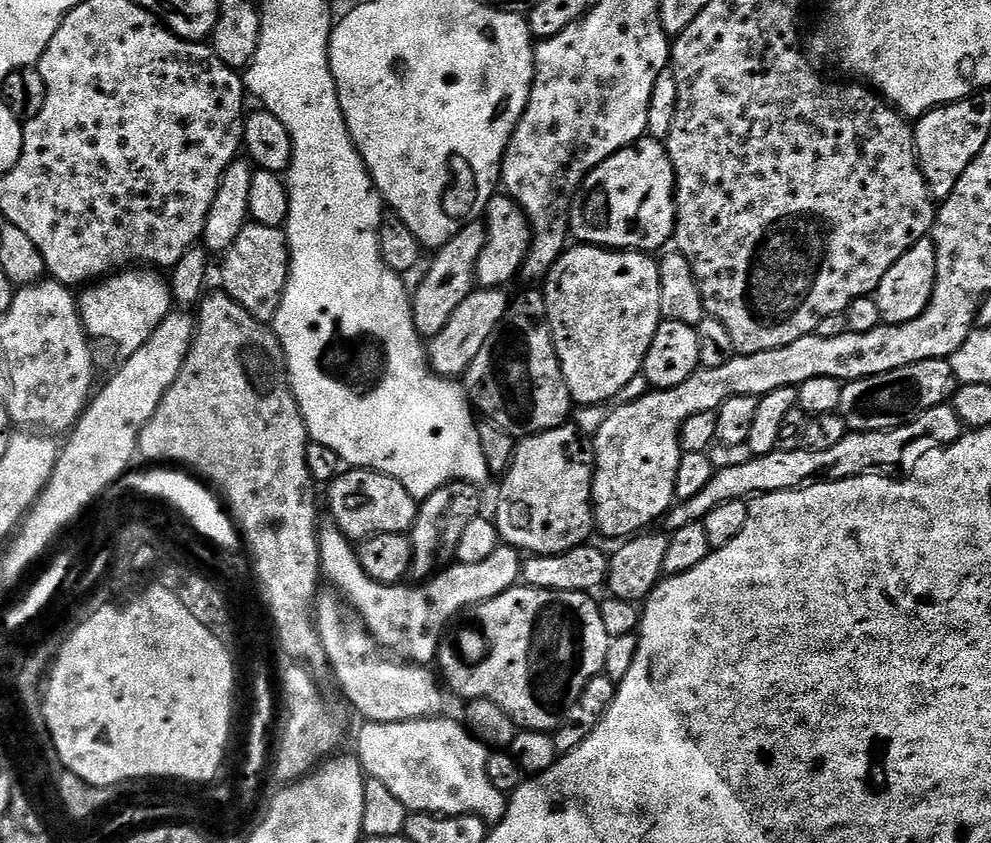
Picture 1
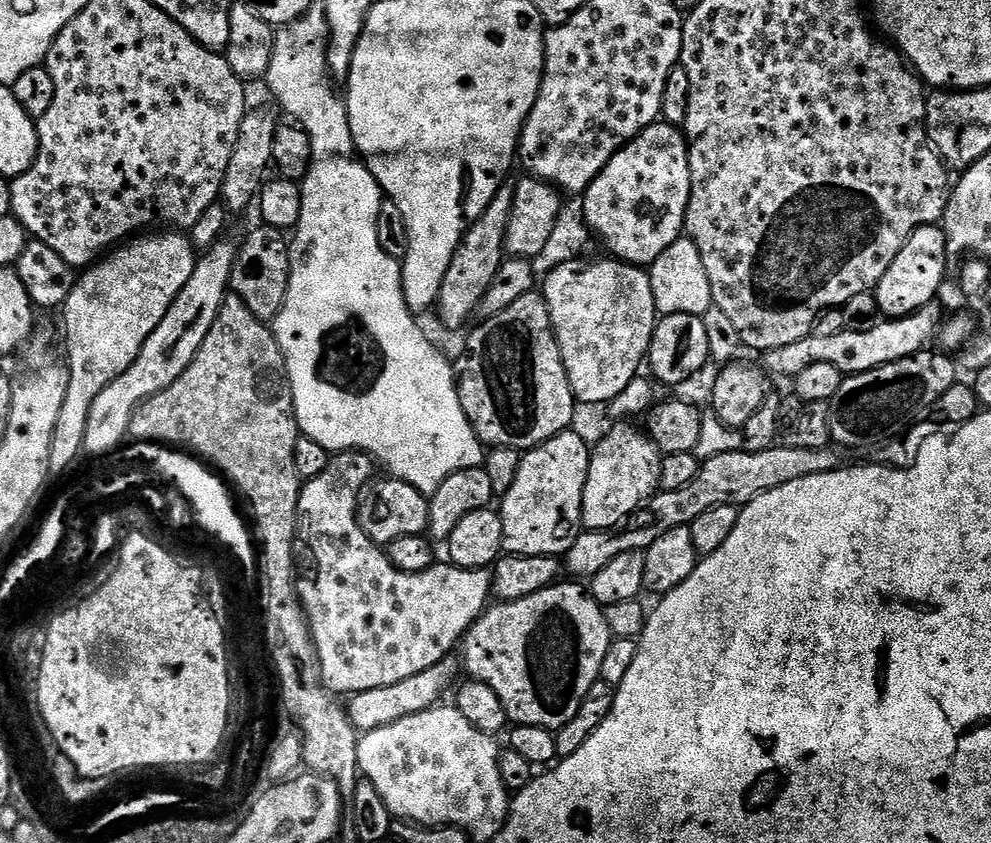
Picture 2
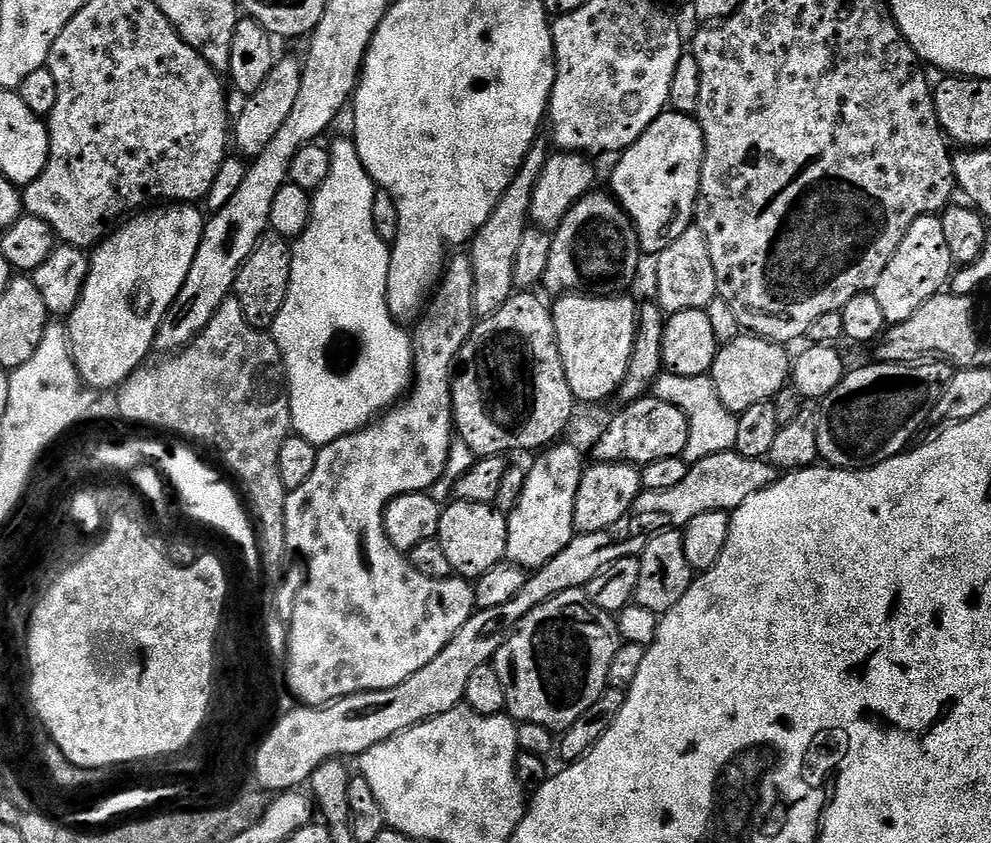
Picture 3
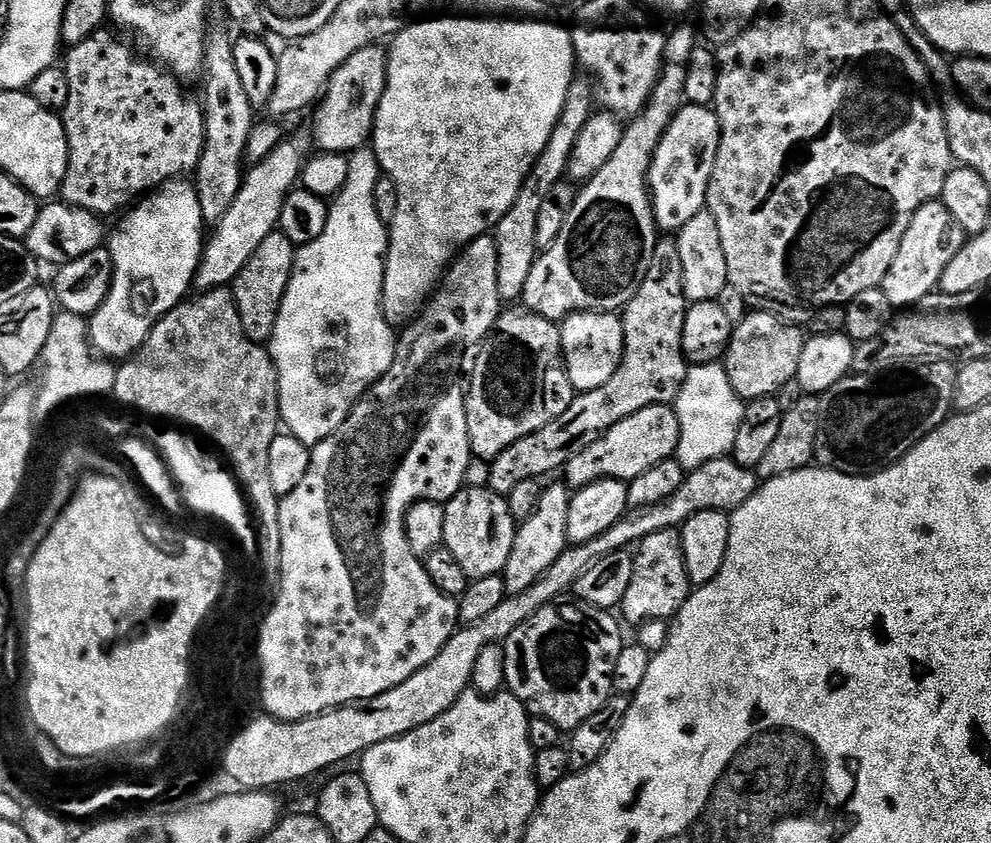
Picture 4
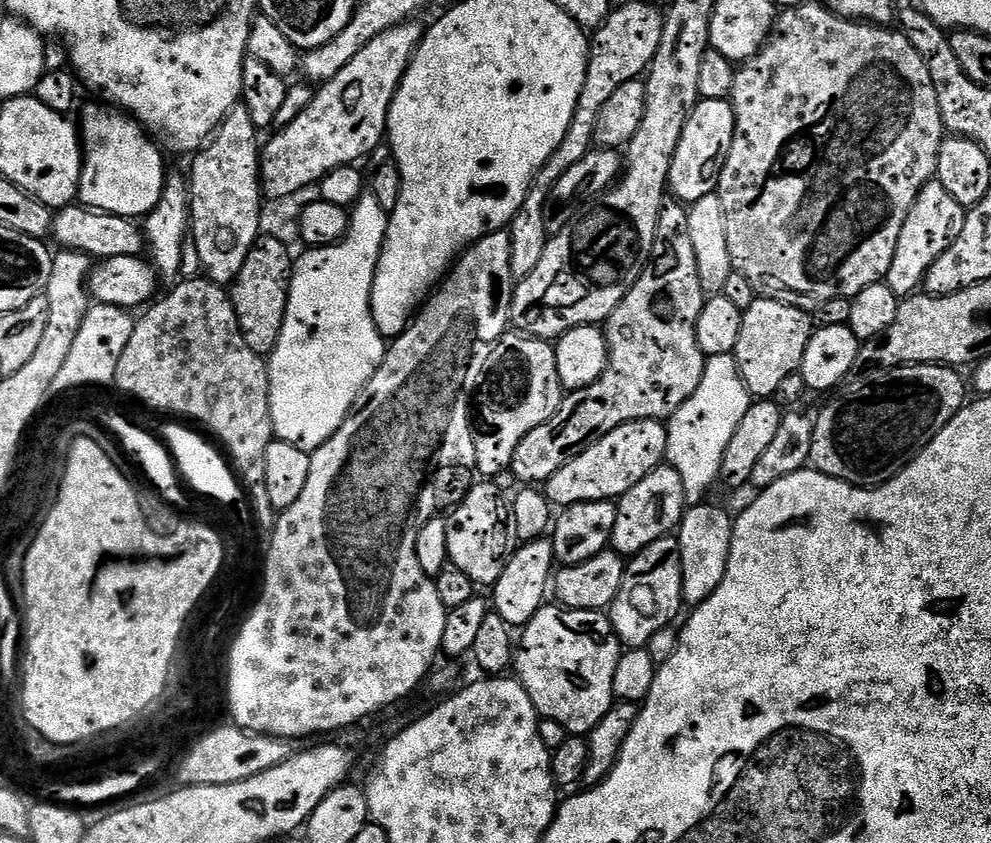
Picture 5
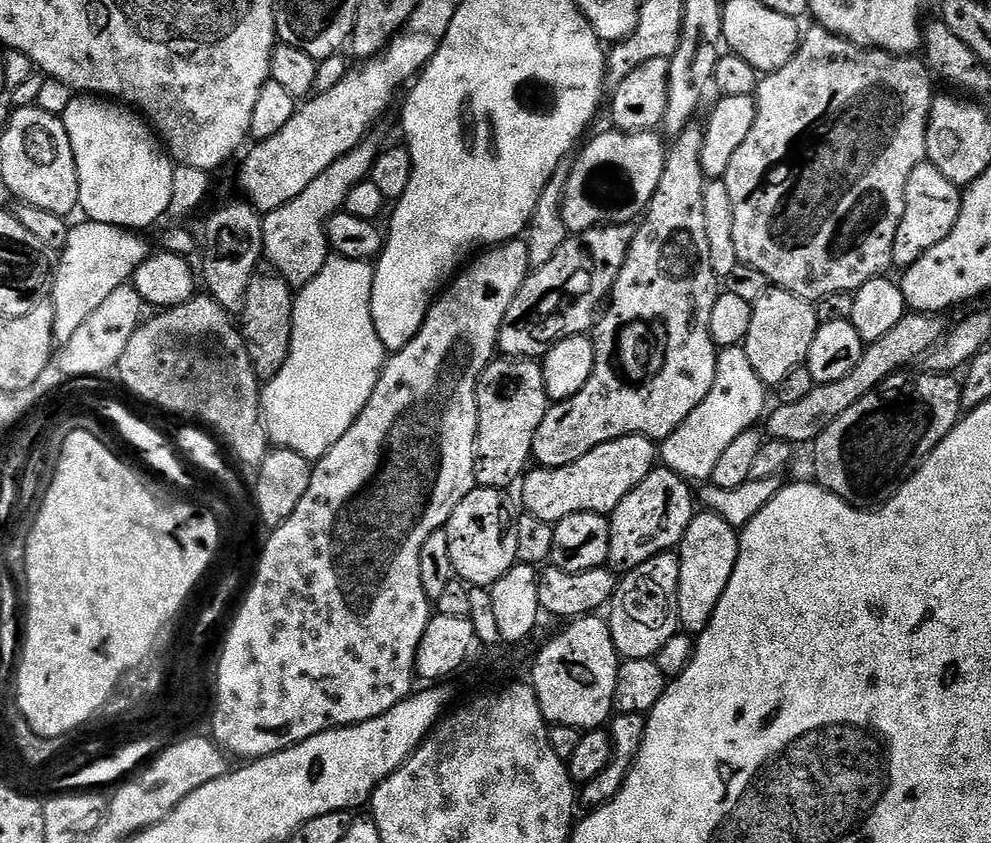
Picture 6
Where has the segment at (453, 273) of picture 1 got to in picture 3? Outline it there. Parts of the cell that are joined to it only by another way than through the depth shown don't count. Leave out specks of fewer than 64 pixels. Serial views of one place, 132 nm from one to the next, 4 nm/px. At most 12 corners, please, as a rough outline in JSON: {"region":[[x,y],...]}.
{"region":[[549,141],[530,146],[494,214],[470,241],[474,312],[514,295]]}

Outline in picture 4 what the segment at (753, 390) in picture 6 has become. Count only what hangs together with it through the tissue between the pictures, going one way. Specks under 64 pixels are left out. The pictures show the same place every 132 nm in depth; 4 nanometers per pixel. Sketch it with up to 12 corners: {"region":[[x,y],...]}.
{"region":[[723,363],[684,379],[685,473],[723,460],[746,401]]}

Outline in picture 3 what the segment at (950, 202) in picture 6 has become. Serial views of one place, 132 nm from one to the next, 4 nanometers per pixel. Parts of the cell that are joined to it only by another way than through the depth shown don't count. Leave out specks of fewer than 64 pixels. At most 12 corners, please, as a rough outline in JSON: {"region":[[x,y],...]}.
{"region":[[940,216],[906,230],[874,289],[906,322],[953,272]]}

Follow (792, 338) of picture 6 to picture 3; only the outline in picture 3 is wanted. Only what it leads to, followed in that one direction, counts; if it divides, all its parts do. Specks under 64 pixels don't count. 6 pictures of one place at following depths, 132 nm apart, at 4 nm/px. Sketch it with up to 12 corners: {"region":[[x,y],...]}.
{"region":[[742,334],[710,373],[726,410],[769,403],[789,383],[783,344]]}

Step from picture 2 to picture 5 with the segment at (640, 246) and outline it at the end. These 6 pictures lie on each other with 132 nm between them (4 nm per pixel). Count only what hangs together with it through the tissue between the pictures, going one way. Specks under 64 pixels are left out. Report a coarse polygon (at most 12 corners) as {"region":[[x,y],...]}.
{"region":[[701,99],[668,186],[691,206],[719,189],[734,142],[731,99]]}

